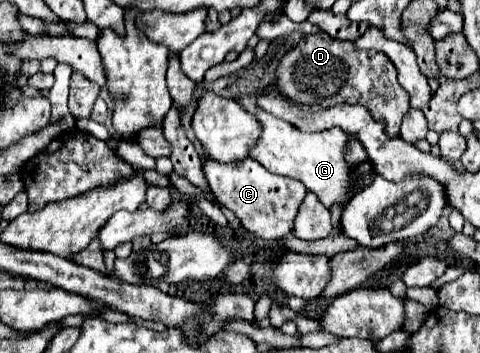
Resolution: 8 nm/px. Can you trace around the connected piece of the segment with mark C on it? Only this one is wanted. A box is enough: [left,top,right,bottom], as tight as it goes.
[203,157,307,239]

